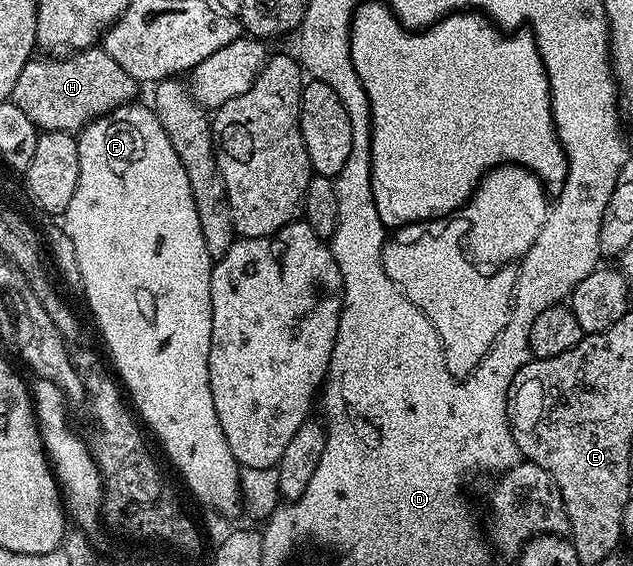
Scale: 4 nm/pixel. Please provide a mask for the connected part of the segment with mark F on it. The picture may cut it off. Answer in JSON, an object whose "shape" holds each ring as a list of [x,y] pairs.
{"shape":[[[138,104],[121,105],[111,113],[106,113],[95,121],[89,121],[77,134],[80,179],[76,183],[76,195],[72,195],[72,203],[68,203],[64,214],[66,237],[74,248],[74,261],[78,264],[79,275],[82,276],[82,289],[86,292],[86,301],[94,312],[94,321],[98,324],[103,339],[106,340],[106,349],[110,352],[111,359],[114,360],[113,368],[116,373],[118,368],[117,376],[128,390],[132,405],[134,400],[133,408],[137,416],[144,425],[146,420],[145,428],[147,430],[150,428],[154,432],[155,439],[162,444],[163,451],[170,456],[171,463],[178,468],[179,475],[186,480],[187,487],[194,492],[195,499],[203,501],[208,508],[215,509],[218,513],[234,513],[240,509],[240,502],[243,500],[242,483],[239,481],[240,466],[232,455],[232,447],[228,447],[228,439],[224,439],[220,419],[216,419],[216,403],[212,403],[212,387],[208,375],[208,351],[212,343],[212,291],[210,290],[214,270],[212,258],[208,255],[208,247],[204,247],[204,234],[200,232],[200,215],[196,215],[196,203],[192,199],[188,171],[184,171],[184,163],[180,163],[180,158],[177,157],[171,141],[168,140],[168,135],[164,135],[164,127],[160,127],[160,119],[156,119],[153,108],[149,104]]]}

